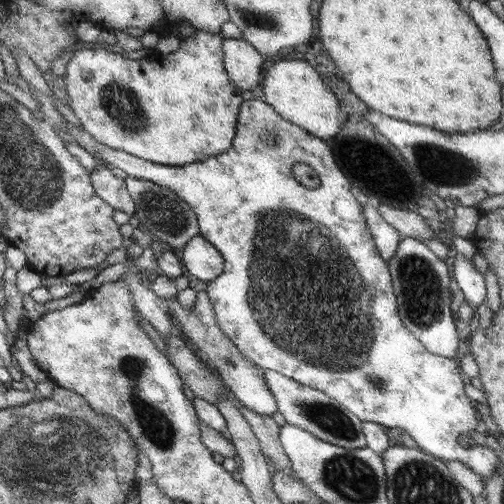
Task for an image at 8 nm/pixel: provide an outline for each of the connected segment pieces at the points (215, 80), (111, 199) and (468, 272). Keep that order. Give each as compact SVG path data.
M196 31L194 35L182 38L179 49L165 55L160 62L148 58L129 60L102 47L76 50L64 79L70 106L84 130L108 148L166 166L203 162L232 146L244 101L243 91L230 81L224 69L222 43L223 38L218 34Z
M102 165L96 166L96 170L92 170L89 174L96 194L104 202L130 216L135 214L136 204L127 190L125 180L117 178L110 169Z
M457 252L453 272L454 280L458 282L458 286L460 286L464 293L465 302L474 310L478 308L478 306L485 304L487 298L484 275L476 268L473 260Z

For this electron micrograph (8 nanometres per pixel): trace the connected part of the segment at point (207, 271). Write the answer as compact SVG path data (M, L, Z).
M200 235L188 240L183 248L182 260L192 276L206 283L220 276L224 268L224 259L220 251Z

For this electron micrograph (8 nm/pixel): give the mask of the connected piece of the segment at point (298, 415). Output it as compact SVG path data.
M261 368L264 373L264 379L268 389L274 395L274 399L278 404L278 411L286 423L293 424L297 428L310 432L319 440L324 440L329 444L346 448L346 449L360 449L367 447L367 441L363 434L363 422L360 421L354 414L338 401L333 400L332 397L325 394L316 388L302 386L289 379L287 376L280 374L268 368Z

